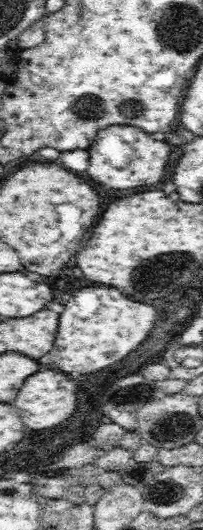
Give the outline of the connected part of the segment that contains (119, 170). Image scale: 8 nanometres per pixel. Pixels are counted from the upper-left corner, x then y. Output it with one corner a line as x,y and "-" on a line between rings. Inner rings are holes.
114,125
98,133
88,153
90,153
90,165
86,173
94,181
102,185
112,185
114,189
130,189
130,187
158,183
164,173
170,149
164,141
152,139
152,135
144,133
142,129
136,129
132,125

